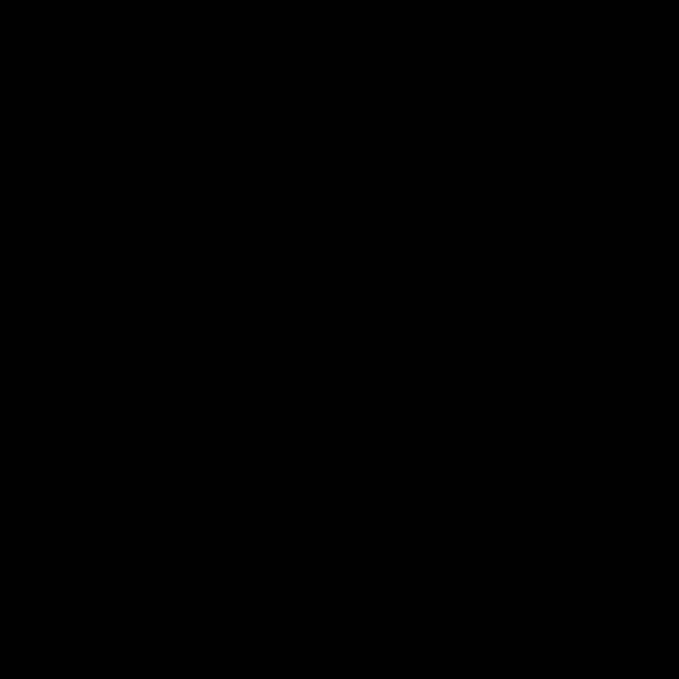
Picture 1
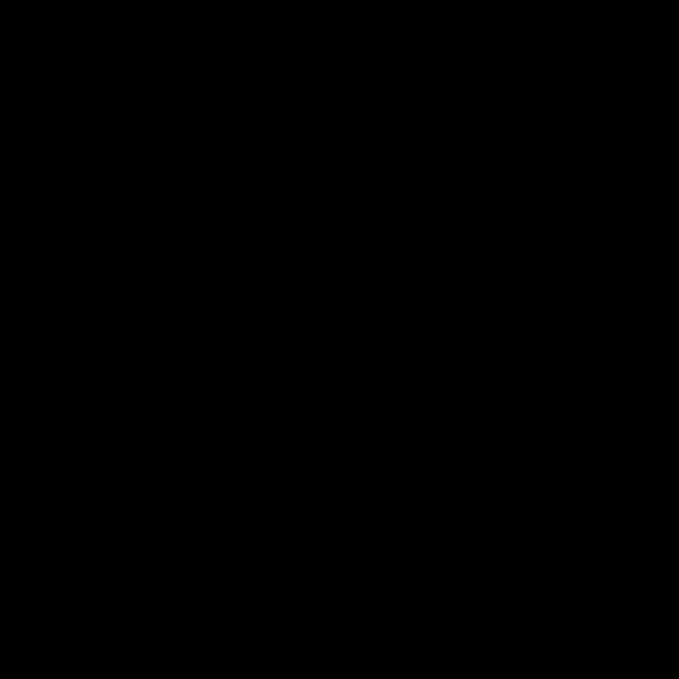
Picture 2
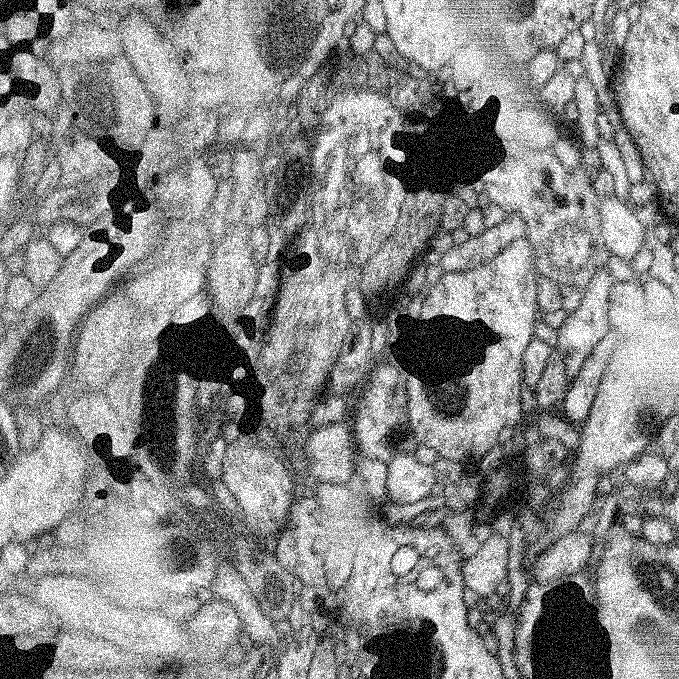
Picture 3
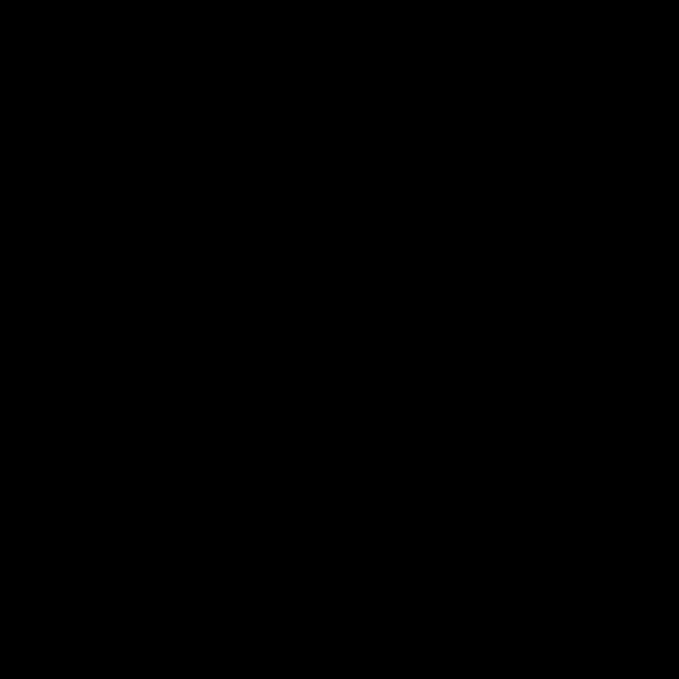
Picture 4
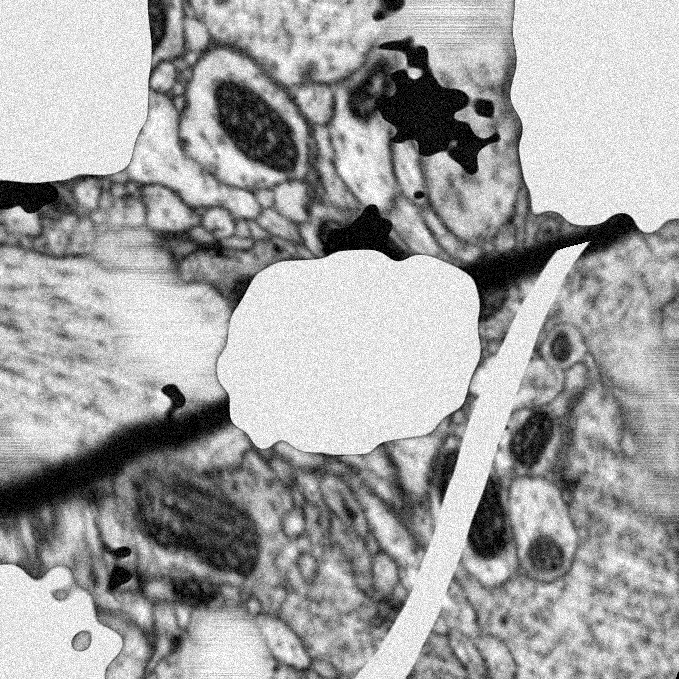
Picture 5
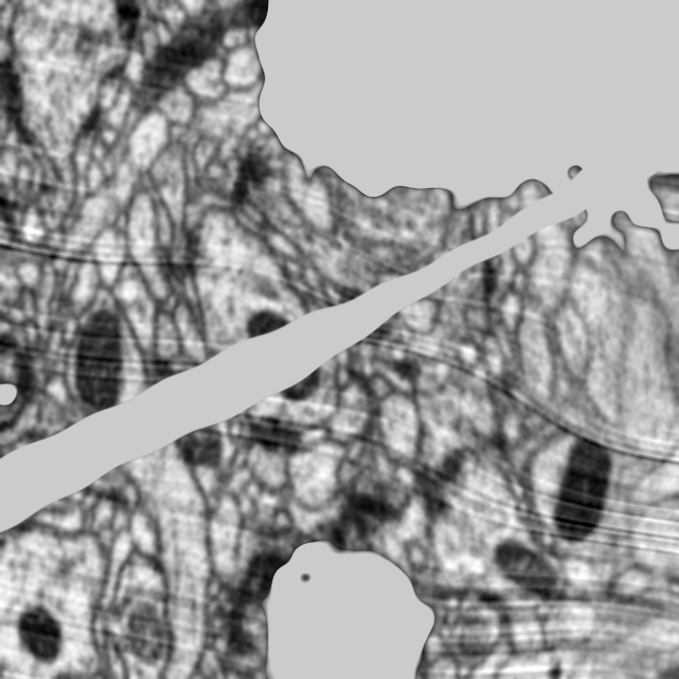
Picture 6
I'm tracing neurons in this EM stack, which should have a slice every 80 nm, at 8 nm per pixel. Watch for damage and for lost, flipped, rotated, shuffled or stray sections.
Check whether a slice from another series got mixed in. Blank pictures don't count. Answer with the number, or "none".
5

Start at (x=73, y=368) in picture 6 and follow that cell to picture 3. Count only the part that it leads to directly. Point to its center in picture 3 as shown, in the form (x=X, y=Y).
(x=634, y=400)

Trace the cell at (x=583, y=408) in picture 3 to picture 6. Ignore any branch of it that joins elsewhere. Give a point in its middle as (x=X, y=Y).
(x=140, y=311)

